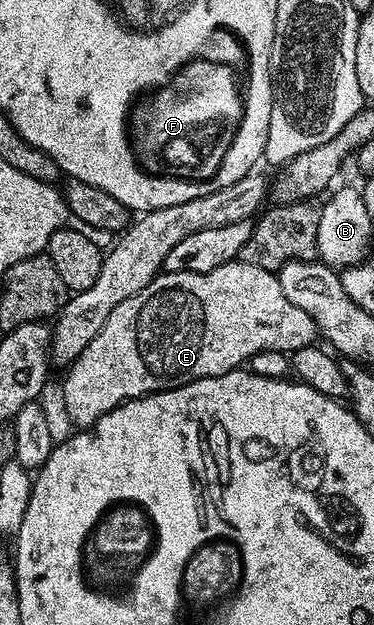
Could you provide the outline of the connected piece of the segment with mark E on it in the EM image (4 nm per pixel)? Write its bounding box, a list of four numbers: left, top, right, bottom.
[62,260,319,428]

